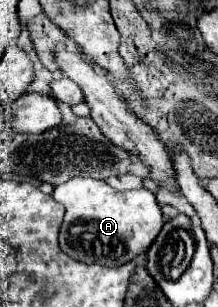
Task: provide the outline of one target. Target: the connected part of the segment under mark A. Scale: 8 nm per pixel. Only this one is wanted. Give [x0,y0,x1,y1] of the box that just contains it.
[53,177,163,267]

